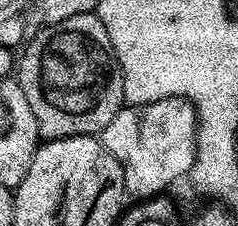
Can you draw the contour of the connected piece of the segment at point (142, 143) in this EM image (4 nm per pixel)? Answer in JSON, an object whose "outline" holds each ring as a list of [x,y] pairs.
{"outline":[[[164,98],[158,102],[146,102],[144,104],[126,105],[103,128],[99,135],[99,141],[115,160],[123,168],[125,177],[125,193],[137,200],[155,198],[166,193],[165,190],[180,174],[188,175],[193,168],[195,157],[195,137],[197,132],[197,114],[193,107],[184,98]]]}

